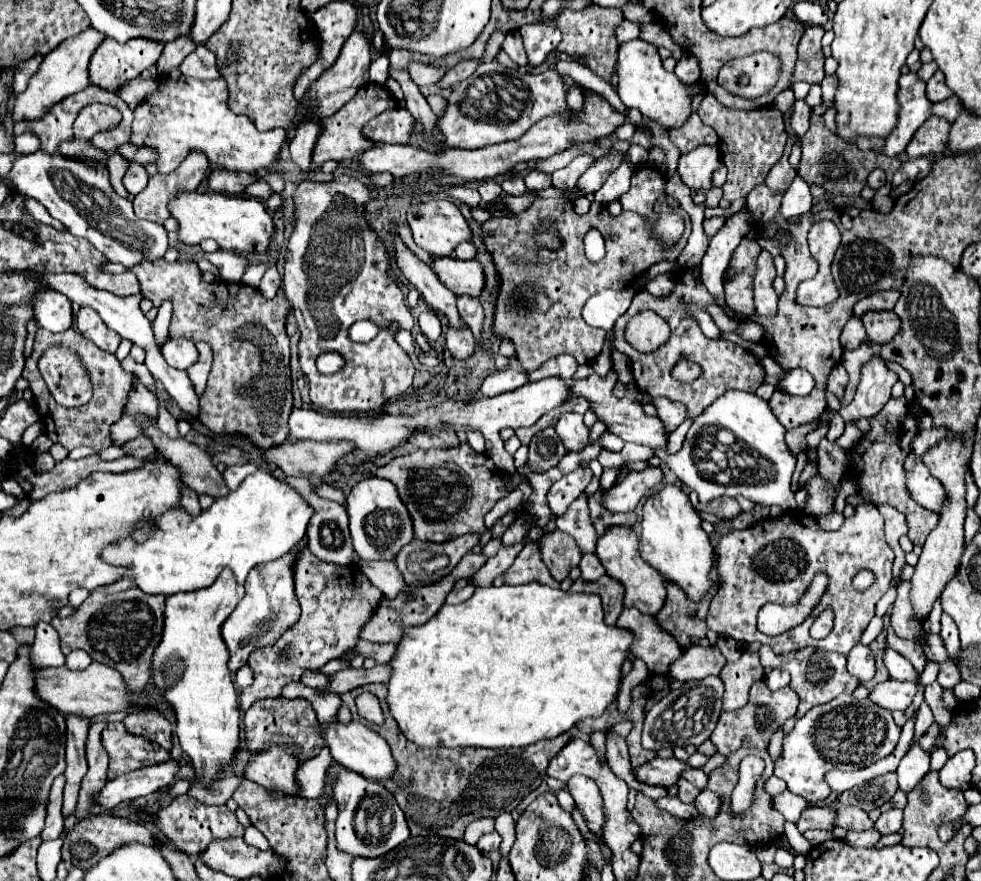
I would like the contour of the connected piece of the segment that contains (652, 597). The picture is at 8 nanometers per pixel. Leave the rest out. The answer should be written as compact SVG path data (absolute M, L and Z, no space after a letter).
M625 525L607 527L605 533L599 535L599 539L597 539L595 553L597 553L599 561L605 565L607 575L615 577L623 585L623 589L625 589L623 607L635 607L645 615L655 615L655 611L659 611L663 607L665 581L655 569L651 569L651 565L647 565L647 561L643 561L639 557L639 539L633 533L633 529L629 529Z

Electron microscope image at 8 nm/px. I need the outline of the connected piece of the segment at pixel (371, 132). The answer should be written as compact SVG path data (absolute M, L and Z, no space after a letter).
M391 109L373 117L363 125L363 135L375 145L407 143L413 133L415 119L407 109Z

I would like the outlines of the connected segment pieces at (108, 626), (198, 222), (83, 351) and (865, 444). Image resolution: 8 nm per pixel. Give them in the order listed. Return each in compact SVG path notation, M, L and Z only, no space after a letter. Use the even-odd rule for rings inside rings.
M101 587L91 591L87 601L83 601L71 617L55 617L51 625L57 629L57 633L61 633L61 651L65 655L75 649L83 649L91 655L93 661L111 665L115 671L119 671L127 691L141 691L151 677L151 653L163 635L163 605L165 597L147 597L135 587L113 595L103 593Z
M183 191L169 201L169 213L177 221L179 241L199 245L203 239L215 239L221 249L237 253L265 253L273 237L273 217L265 205L253 197L235 197L227 193Z
M39 329L37 333L39 333L39 337L35 337L35 351L25 361L23 377L29 381L29 387L35 395L37 411L43 415L43 425L45 425L47 437L53 443L67 447L69 451L75 447L81 447L81 445L91 447L95 451L111 447L113 445L111 425L117 423L123 415L123 407L127 403L127 393L131 389L131 375L123 371L119 359L113 353L107 353L107 351L95 347L91 341L87 341L75 329L67 329L63 333L47 333L47 329ZM51 341L63 341L63 345L71 345L71 349L75 349L75 353L79 353L79 357L83 357L83 361L87 361L87 369L91 373L91 383L93 383L93 399L87 405L75 407L75 409L65 409L61 405L51 407L51 393L49 393L43 377L39 377L39 369L35 369L35 353L39 353L39 349L43 349L43 345L51 345Z
M905 397L899 399L891 399L873 419L871 419L871 431L863 435L863 439L851 449L849 457L851 457L851 467L857 473L857 493L853 497L847 499L847 503L851 503L853 507L863 503L863 495L867 495L873 503L885 503L885 505L895 505L895 509L899 513L903 513L907 517L907 537L911 539L913 545L921 547L927 533L935 527L935 513L927 511L919 505L915 505L915 501L911 501L911 497L907 495L905 489L905 477L903 477L903 461L905 457L911 453L911 439L917 433L917 421L915 417L909 413L909 407L905 403Z

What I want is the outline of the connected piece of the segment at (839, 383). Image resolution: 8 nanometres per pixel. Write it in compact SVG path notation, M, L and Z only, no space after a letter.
M842 364L835 365L827 380L827 390L832 392L841 401L847 383L848 374L845 368Z

